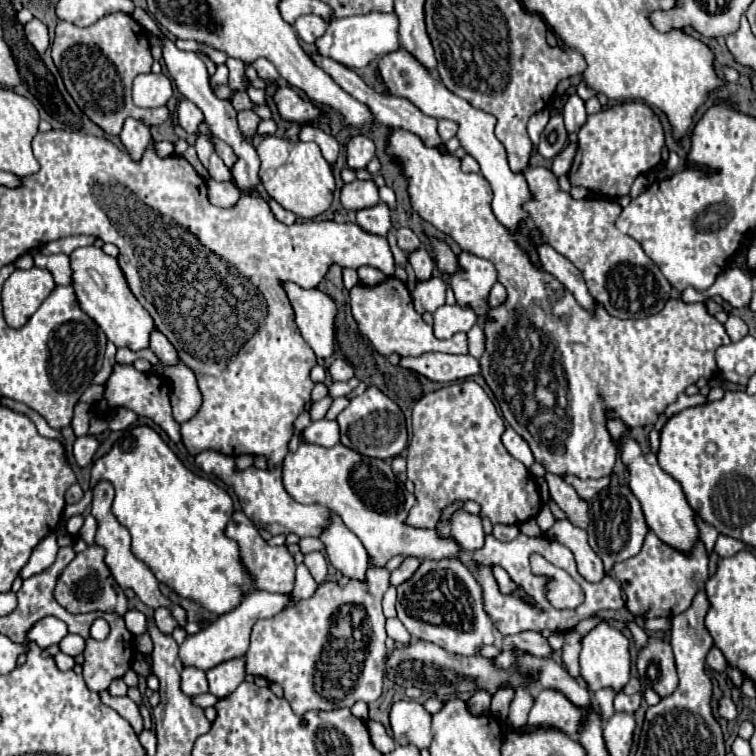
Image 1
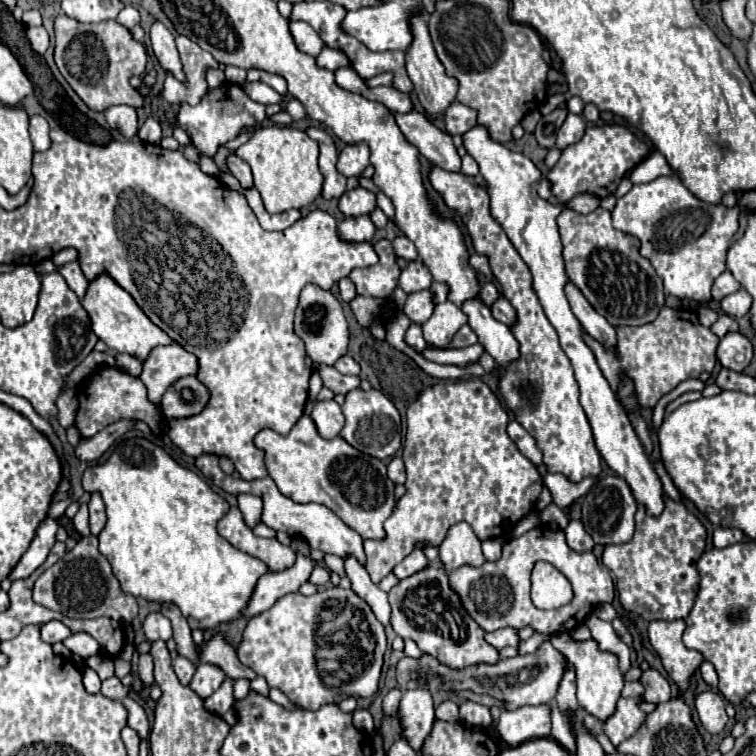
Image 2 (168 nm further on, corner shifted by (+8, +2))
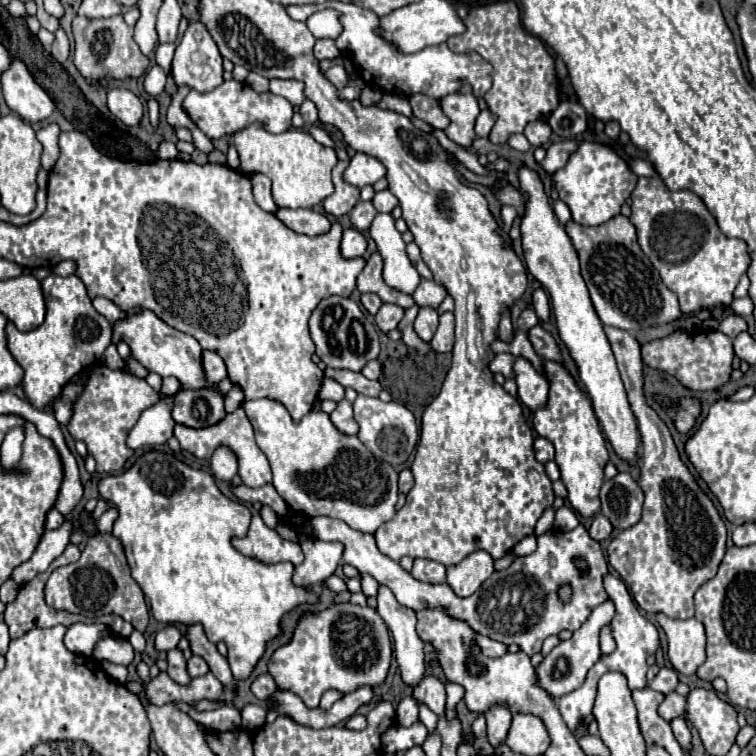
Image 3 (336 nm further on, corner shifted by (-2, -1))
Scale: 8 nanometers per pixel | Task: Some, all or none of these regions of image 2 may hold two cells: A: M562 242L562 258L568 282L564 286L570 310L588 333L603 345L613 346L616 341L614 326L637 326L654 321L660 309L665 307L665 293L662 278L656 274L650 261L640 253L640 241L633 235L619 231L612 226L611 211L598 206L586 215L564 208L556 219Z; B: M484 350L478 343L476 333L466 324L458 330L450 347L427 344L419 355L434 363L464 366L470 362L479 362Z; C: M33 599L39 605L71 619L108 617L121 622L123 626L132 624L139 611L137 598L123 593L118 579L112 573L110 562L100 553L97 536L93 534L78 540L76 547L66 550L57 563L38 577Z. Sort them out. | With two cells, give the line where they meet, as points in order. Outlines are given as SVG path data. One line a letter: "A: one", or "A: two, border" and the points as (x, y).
A: two, border (568, 280), (589, 303), (613, 326)
B: two, border (477, 343), (460, 347), (451, 346)
C: one

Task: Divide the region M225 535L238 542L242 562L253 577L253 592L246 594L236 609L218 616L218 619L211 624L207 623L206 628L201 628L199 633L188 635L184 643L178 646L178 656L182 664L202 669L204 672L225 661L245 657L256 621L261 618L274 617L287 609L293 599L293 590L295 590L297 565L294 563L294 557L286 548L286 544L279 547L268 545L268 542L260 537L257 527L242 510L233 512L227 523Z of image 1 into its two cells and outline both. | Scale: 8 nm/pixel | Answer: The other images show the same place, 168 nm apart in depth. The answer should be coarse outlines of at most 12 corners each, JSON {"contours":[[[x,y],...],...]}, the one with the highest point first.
{"contours":[[[242,510],[225,535],[238,542],[253,590],[289,594],[297,565],[268,545]],[[253,590],[236,609],[178,646],[185,666],[206,672],[245,657],[261,618],[289,594]]]}

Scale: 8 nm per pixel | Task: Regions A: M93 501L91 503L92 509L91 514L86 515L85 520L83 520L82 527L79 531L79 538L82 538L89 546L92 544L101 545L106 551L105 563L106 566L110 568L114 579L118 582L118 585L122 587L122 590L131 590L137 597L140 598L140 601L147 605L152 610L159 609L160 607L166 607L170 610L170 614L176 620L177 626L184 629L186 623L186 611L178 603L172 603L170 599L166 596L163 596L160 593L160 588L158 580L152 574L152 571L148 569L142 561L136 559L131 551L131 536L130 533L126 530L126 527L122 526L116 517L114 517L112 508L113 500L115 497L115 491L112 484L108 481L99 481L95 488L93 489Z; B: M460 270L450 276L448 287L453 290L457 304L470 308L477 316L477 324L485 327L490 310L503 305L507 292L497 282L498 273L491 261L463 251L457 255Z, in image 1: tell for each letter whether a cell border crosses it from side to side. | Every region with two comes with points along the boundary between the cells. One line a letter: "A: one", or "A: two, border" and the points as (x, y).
A: two, border (92, 514), (96, 524), (95, 543)
B: two, border (496, 281), (489, 290), (488, 296), (488, 303), (493, 307)

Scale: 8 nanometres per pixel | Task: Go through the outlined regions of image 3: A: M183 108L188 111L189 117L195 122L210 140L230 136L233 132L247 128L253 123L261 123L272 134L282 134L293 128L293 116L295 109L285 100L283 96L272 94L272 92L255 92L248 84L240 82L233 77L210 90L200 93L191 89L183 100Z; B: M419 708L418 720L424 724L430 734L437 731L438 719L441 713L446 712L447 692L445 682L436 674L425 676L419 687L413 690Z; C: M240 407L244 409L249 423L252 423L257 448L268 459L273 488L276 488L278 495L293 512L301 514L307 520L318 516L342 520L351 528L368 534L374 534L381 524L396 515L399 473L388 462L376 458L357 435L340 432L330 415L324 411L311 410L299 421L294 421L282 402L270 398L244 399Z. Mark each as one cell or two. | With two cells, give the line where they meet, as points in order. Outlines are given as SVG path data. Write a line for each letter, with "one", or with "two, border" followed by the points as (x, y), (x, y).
A: one
B: two, border (417, 701), (421, 700), (425, 703), (438, 717)
C: one

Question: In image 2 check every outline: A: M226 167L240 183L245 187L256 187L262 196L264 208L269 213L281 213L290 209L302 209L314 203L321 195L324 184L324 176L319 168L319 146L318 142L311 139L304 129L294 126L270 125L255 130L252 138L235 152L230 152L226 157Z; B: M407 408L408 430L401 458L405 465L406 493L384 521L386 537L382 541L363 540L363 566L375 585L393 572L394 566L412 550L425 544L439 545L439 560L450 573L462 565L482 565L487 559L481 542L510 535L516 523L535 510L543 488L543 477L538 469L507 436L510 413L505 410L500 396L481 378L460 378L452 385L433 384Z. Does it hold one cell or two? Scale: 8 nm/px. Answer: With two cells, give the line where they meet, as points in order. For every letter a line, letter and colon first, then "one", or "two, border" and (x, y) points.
A: two, border (235, 152), (249, 166), (253, 185)
B: two, border (481, 541), (472, 529), (461, 520), (452, 524), (447, 529), (445, 537), (439, 546)

